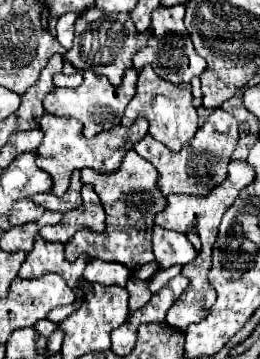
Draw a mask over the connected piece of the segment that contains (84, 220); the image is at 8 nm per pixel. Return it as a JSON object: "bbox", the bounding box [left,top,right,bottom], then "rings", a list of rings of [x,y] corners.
{"bbox":[60,186,104,230],"rings":[[[82,186],[82,206],[72,210],[70,216],[66,214],[60,224],[72,226],[72,230],[80,230],[80,228],[102,230],[104,228],[104,210],[92,186]]]}

